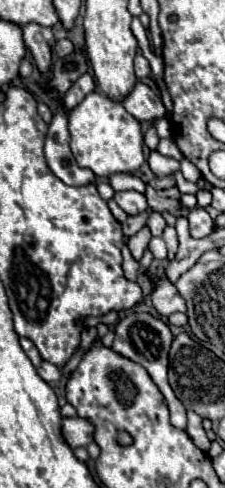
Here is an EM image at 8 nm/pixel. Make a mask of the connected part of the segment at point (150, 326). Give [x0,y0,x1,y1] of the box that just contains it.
[113,312,187,430]

